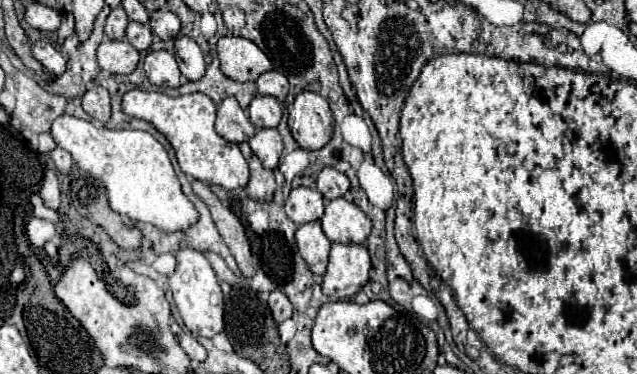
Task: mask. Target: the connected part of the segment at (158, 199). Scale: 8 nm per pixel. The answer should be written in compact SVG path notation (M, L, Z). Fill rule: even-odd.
M63 114L63 116L59 116L59 118L57 118L57 120L53 120L53 126L51 126L51 136L53 136L53 140L55 140L55 142L57 142L57 146L61 146L61 148L65 148L65 150L67 150L67 152L71 152L71 156L73 156L73 162L75 162L75 164L77 164L77 166L79 166L79 168L81 168L81 170L85 170L85 172L89 172L89 174L91 174L91 176L93 176L93 178L97 178L97 180L101 180L101 182L103 182L103 184L105 184L105 188L107 188L107 194L109 194L109 206L111 206L111 208L113 208L113 210L115 210L115 212L117 212L117 214L121 214L121 216L129 216L129 218L131 218L131 220L135 220L135 221L134 221L134 227L136 227L136 228L137 228L137 226L135 226L135 222L142 222L142 223L145 223L145 222L149 222L149 224L155 224L155 226L157 226L157 228L161 228L161 230L165 230L165 232L175 232L175 230L181 230L181 228L189 228L189 226L193 226L193 224L195 224L195 222L197 222L197 216L199 216L199 214L197 214L197 210L195 210L195 208L193 208L193 204L191 204L191 202L189 202L189 200L187 200L187 198L185 198L185 194L183 194L183 192L181 192L181 184L179 184L179 180L177 180L177 176L175 176L175 172L173 172L173 166L171 166L171 162L169 162L169 156L167 156L167 150L165 150L165 148L163 148L163 146L161 146L161 144L159 144L159 142L157 142L157 140L155 140L155 138L153 138L153 136L151 136L151 134L147 134L147 132L141 132L141 130L107 130L107 128L99 128L99 126L95 126L95 124L93 124L93 122L87 122L87 120L79 120L79 118L75 118L75 116L69 116L69 114Z

